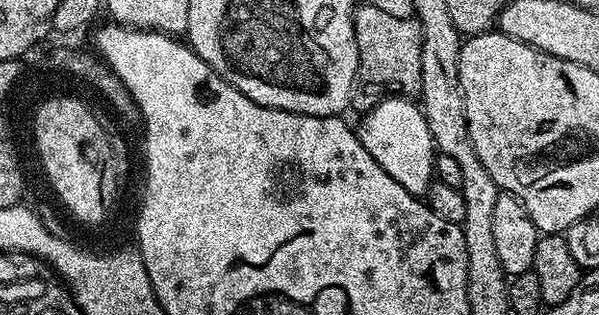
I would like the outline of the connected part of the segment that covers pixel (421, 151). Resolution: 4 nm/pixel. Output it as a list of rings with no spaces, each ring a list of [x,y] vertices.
[[[385,97],[371,111],[363,112],[361,119],[364,120],[358,126],[358,134],[366,153],[370,153],[402,189],[411,195],[423,196],[434,181],[437,156],[423,110],[411,98]]]

